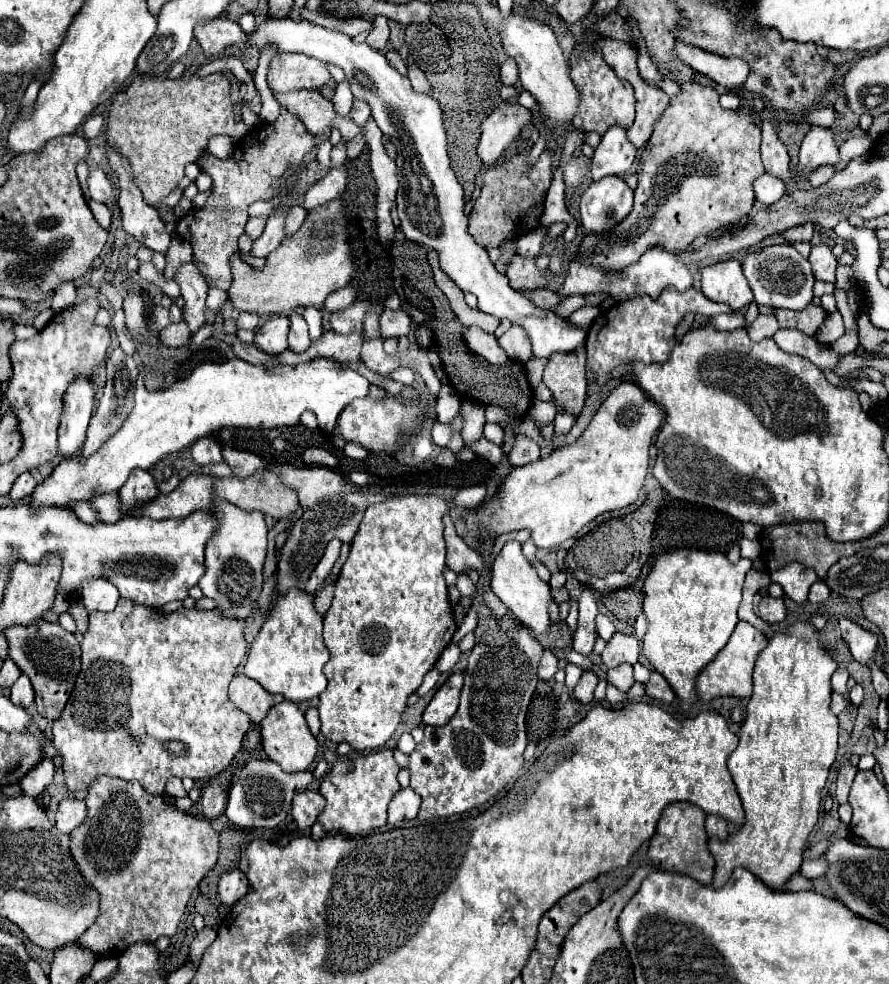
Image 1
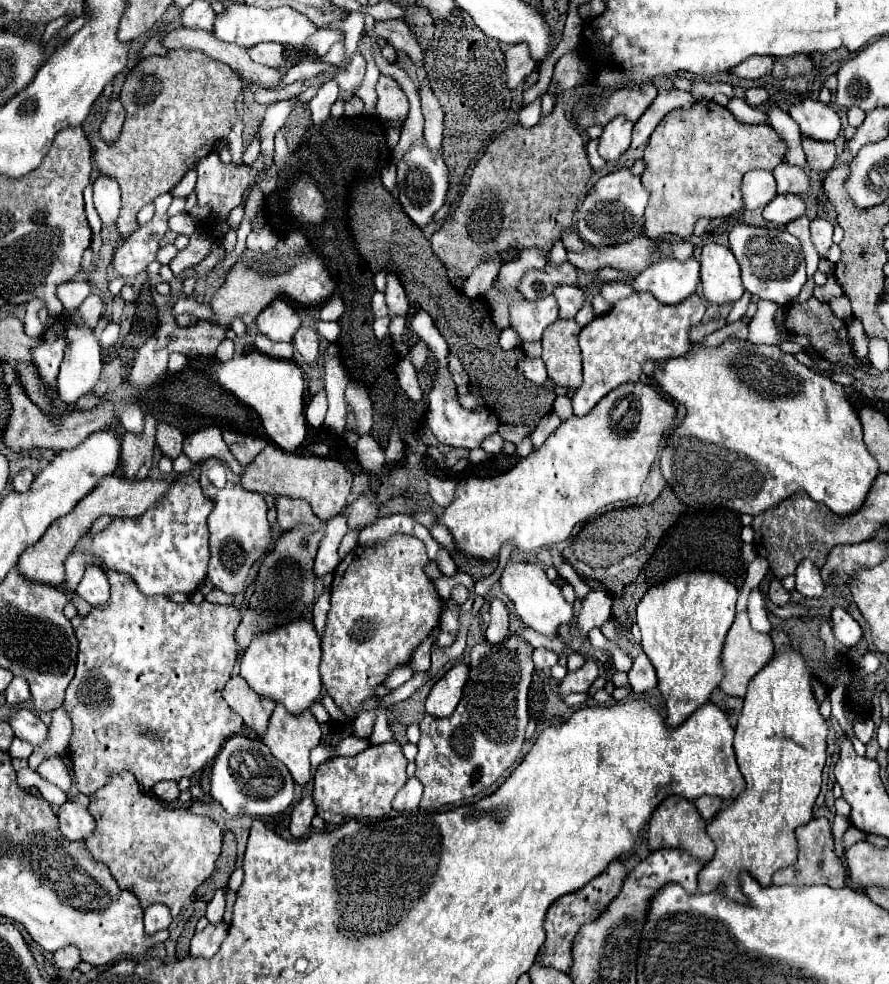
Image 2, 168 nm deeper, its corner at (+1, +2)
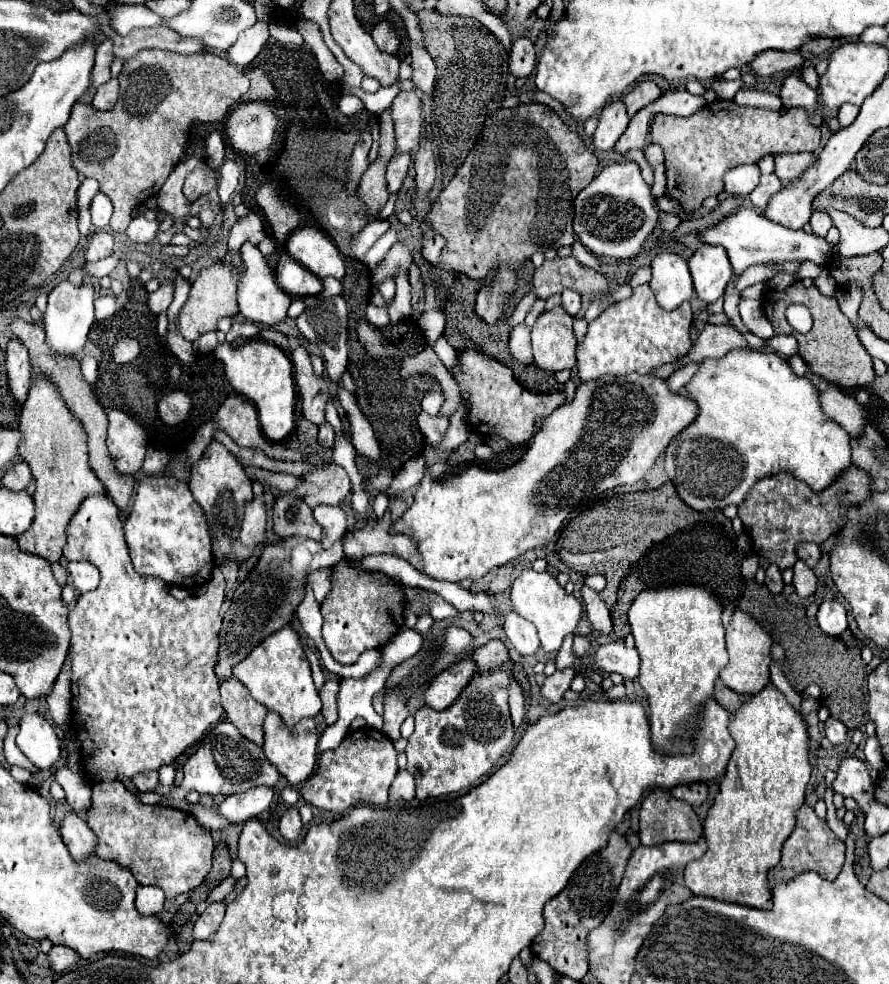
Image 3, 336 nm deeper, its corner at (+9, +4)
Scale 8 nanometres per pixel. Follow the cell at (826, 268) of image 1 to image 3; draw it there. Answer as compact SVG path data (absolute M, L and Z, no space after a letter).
M813 212L809 224L811 224L811 228L813 228L813 232L815 232L817 236L825 236L827 230L833 226L831 218L829 218L827 214L823 214L823 212Z

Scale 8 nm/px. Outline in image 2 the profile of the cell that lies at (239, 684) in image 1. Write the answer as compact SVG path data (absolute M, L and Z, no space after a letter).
M231 676L223 690L223 698L243 718L247 728L251 728L259 738L265 736L267 722L275 710L273 700L255 694L241 676Z

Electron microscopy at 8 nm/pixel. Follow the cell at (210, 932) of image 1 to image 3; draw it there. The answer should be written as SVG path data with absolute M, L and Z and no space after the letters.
M225 878L219 886L215 886L215 888L211 890L211 894L209 894L209 898L207 898L207 904L221 902L221 900L233 890L233 886L235 886L235 880L233 880L233 878Z

